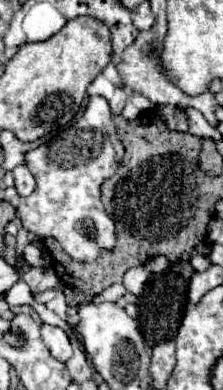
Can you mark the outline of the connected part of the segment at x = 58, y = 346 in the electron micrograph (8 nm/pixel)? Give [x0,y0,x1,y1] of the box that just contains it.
[41,324,73,362]

